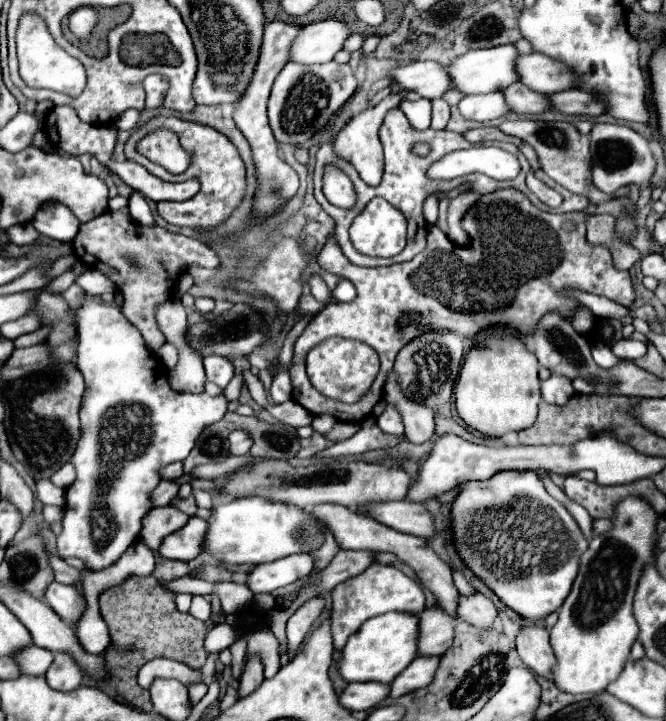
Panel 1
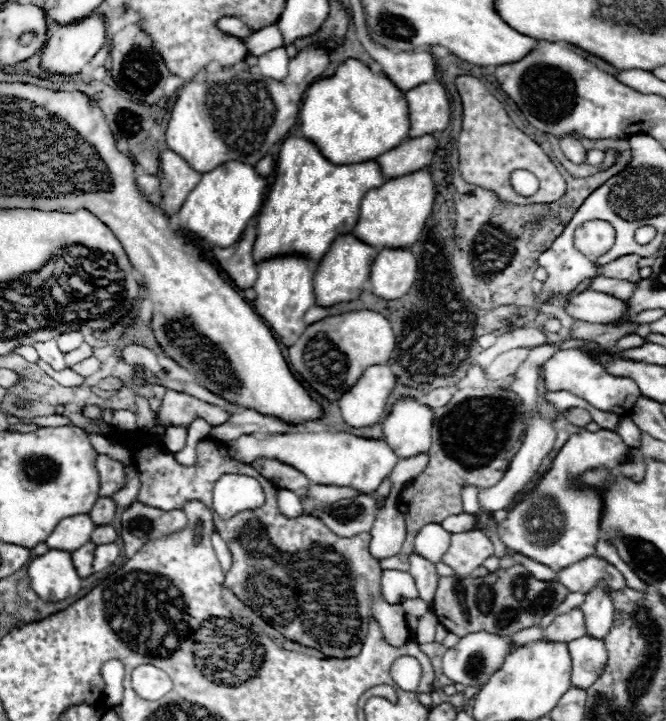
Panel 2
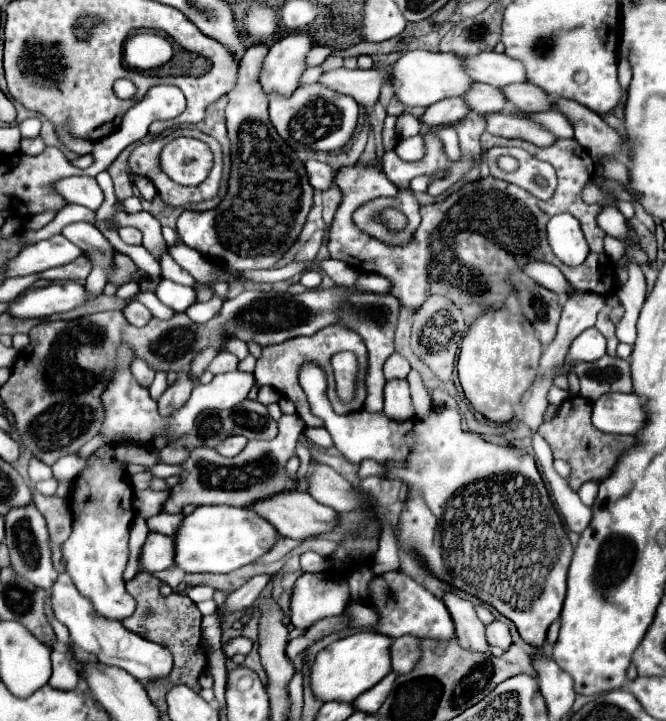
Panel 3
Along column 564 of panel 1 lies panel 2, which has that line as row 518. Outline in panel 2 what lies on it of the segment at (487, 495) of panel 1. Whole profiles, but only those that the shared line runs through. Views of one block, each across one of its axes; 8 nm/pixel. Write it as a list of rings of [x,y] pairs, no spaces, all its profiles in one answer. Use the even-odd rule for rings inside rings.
[[[598,430],[582,434],[574,434],[560,454],[556,456],[552,470],[542,478],[536,490],[526,494],[522,502],[518,502],[512,510],[508,520],[498,524],[500,540],[506,544],[508,550],[518,550],[520,554],[546,564],[554,570],[562,570],[578,560],[584,560],[596,554],[598,542],[598,526],[600,526],[600,498],[592,490],[578,490],[570,488],[570,480],[574,474],[584,470],[604,466],[614,470],[628,454],[628,446],[622,438],[612,430]]]

